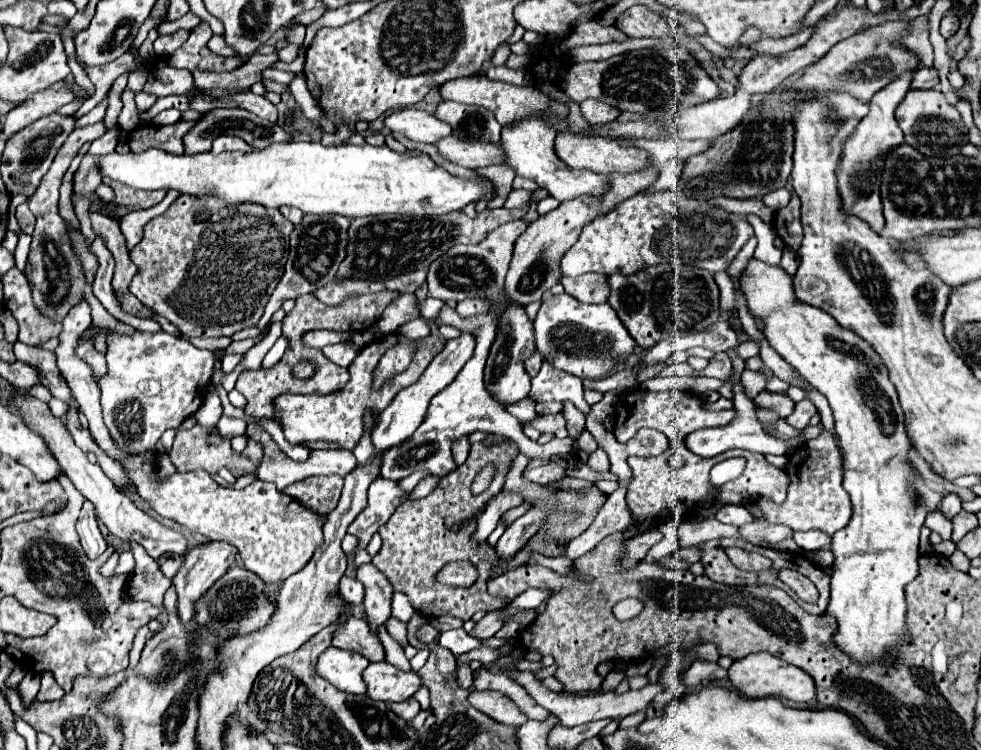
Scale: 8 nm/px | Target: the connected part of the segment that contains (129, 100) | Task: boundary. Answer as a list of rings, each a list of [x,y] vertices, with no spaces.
[[[124,90],[122,103],[123,108],[119,115],[118,123],[123,131],[130,132],[140,123],[139,117],[136,117],[134,94],[130,90]]]

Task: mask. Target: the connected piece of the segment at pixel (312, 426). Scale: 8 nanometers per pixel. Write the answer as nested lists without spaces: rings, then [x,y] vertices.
[[[388,334],[386,338],[380,338],[380,340],[374,340],[370,342],[368,346],[364,346],[356,360],[348,366],[348,372],[350,372],[350,384],[336,392],[336,394],[328,394],[328,396],[318,396],[318,394],[310,394],[310,396],[294,396],[294,394],[282,394],[282,396],[276,396],[272,400],[272,406],[274,406],[274,416],[276,420],[280,422],[282,426],[282,432],[284,432],[284,438],[290,442],[290,444],[304,444],[304,442],[316,442],[316,440],[324,440],[324,442],[334,442],[338,444],[340,448],[346,448],[346,450],[352,450],[356,446],[356,440],[360,438],[360,432],[362,432],[362,414],[364,414],[364,408],[370,408],[372,412],[382,412],[388,402],[392,402],[392,398],[406,386],[414,384],[416,378],[420,376],[420,372],[424,372],[424,368],[430,364],[430,360],[442,350],[444,342],[432,334],[428,338],[422,340],[422,346],[418,348],[410,368],[398,376],[394,376],[388,384],[384,384],[384,388],[380,388],[378,392],[372,390],[372,370],[376,368],[378,360],[382,358],[382,354],[396,342],[410,342],[406,340],[404,336],[400,334]]]

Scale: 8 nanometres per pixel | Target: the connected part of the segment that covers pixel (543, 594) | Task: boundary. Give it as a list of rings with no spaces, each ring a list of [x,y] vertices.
[[[530,588],[524,594],[520,594],[514,602],[508,605],[507,614],[514,614],[518,610],[526,608],[538,608],[544,600],[548,600],[548,596],[552,594],[552,590],[544,590],[544,588]]]

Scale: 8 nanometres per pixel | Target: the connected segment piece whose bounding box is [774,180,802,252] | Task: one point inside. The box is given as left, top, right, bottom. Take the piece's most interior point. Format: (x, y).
(787, 224)

